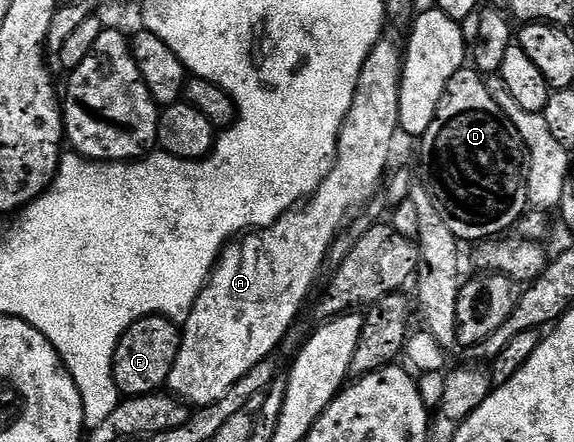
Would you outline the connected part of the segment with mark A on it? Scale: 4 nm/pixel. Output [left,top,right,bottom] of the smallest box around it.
[167,37,403,408]

